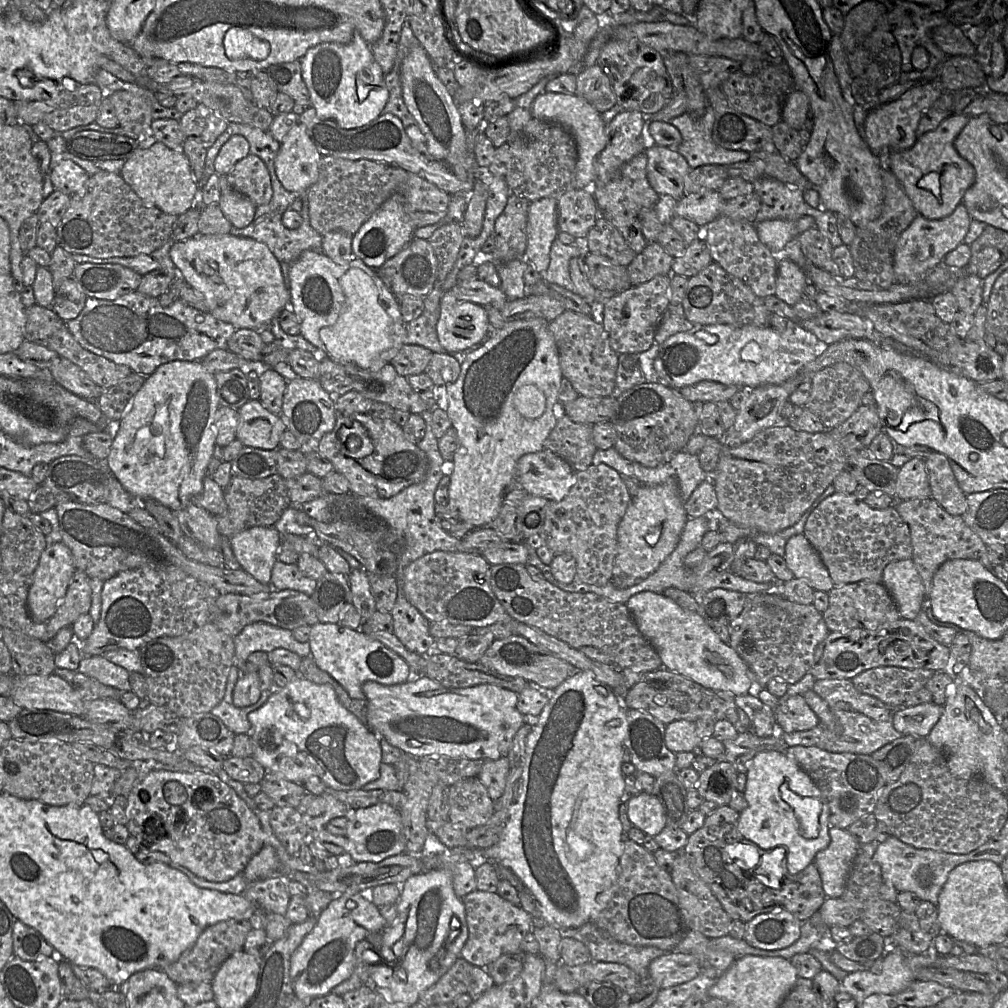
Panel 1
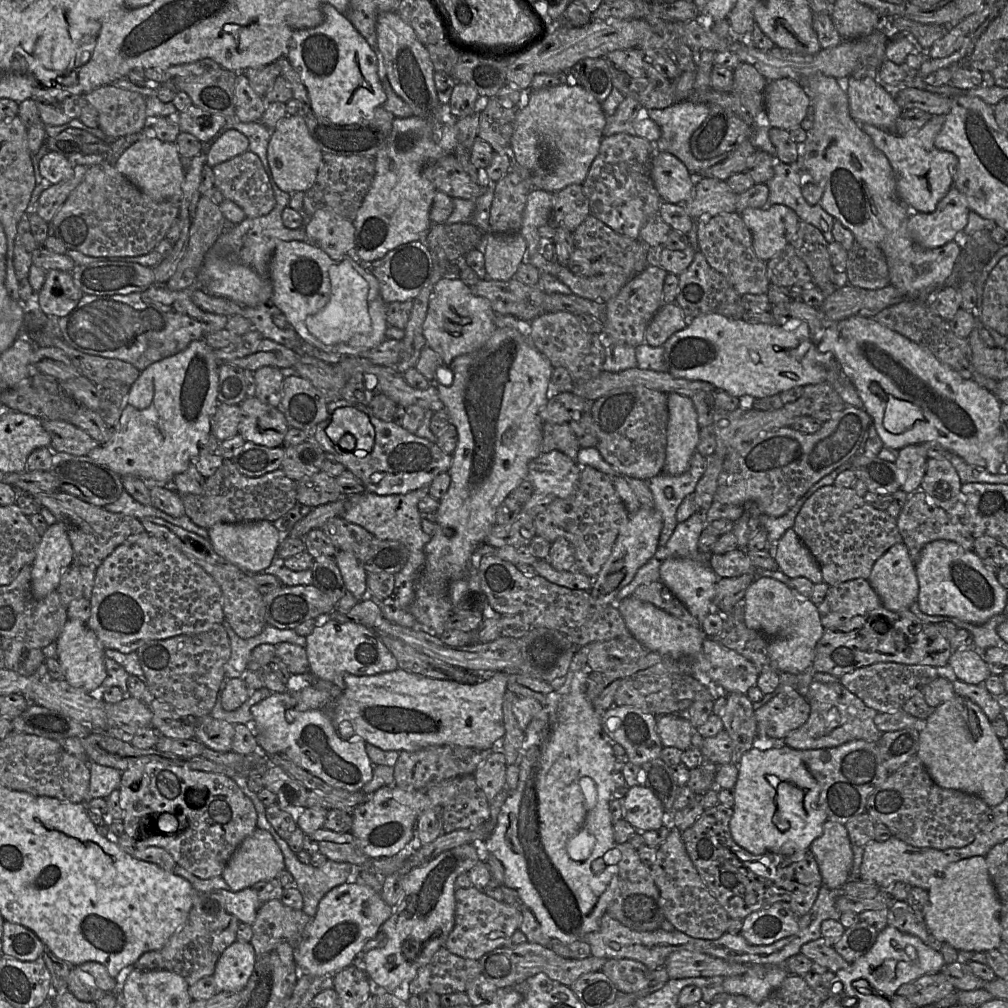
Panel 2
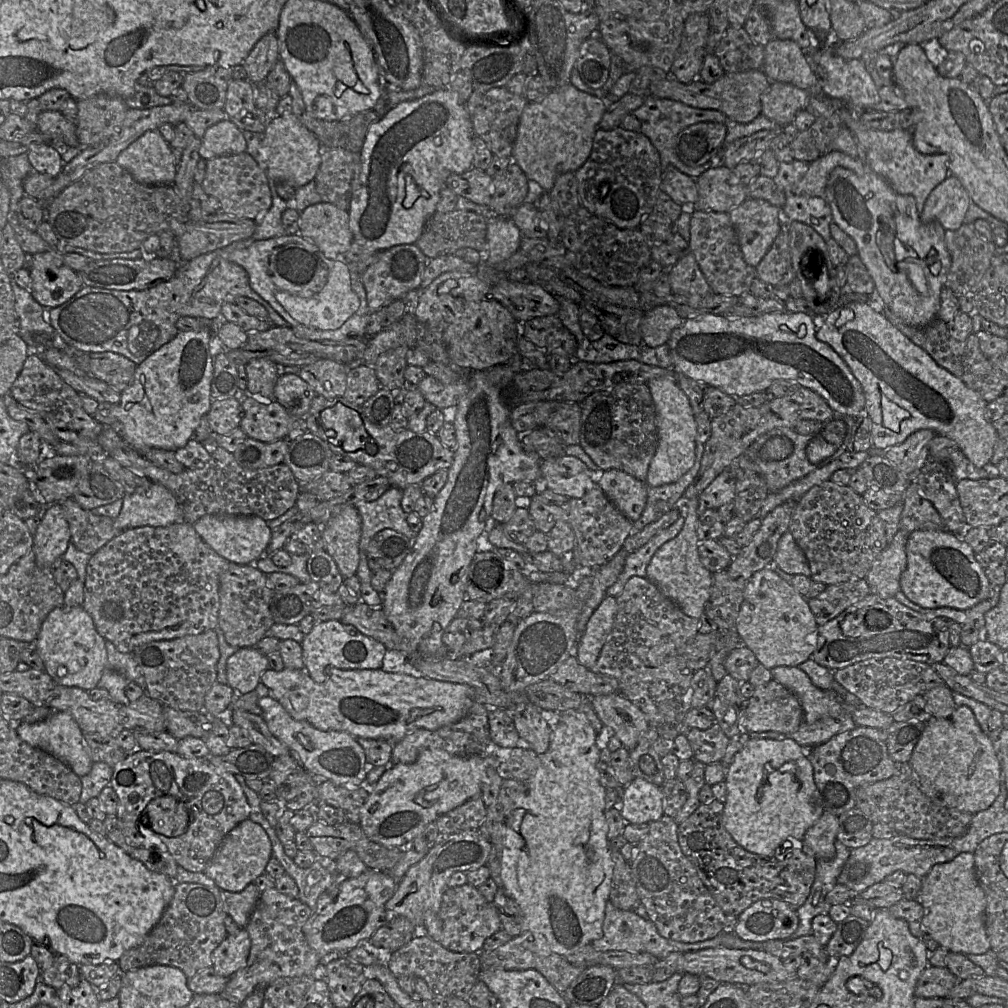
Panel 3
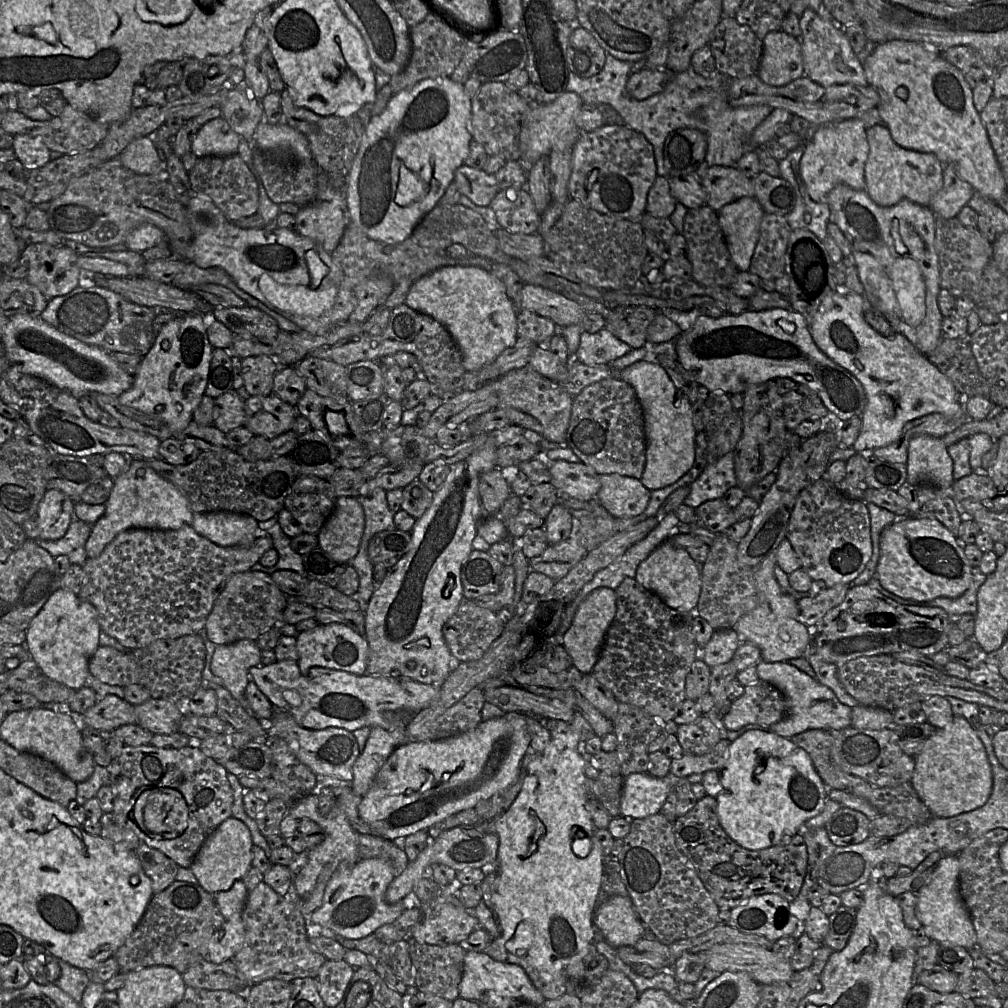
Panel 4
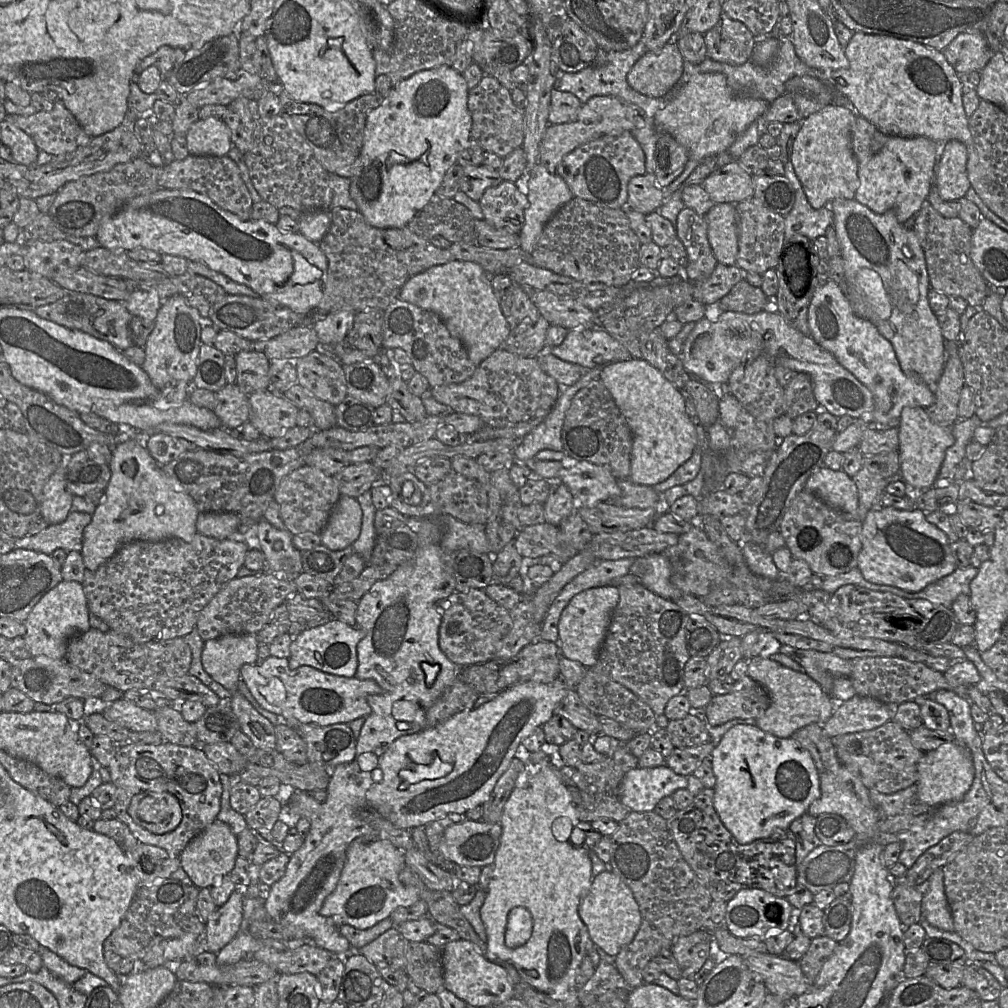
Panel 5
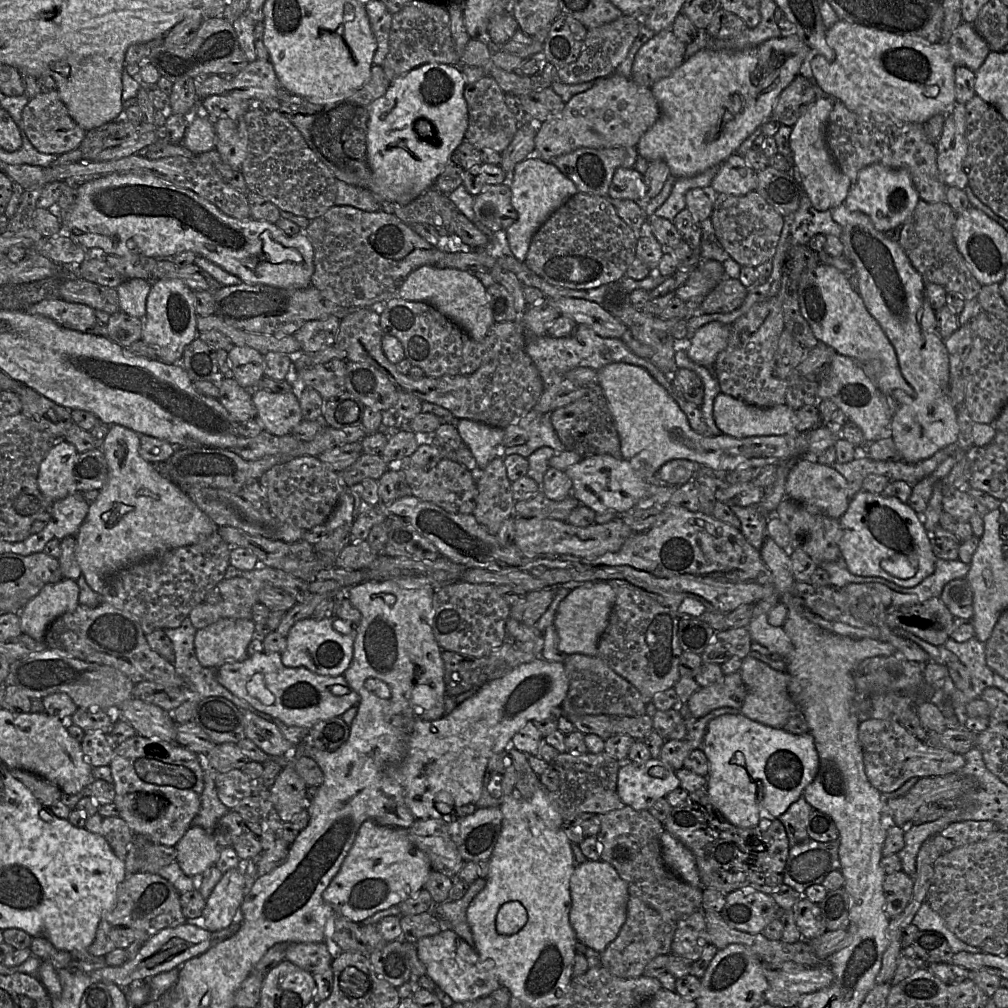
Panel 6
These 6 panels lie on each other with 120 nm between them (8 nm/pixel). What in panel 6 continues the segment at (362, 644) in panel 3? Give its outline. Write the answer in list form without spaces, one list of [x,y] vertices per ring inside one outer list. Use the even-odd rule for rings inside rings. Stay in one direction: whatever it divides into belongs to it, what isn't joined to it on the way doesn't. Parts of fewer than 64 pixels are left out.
[[[334,616],[324,619],[310,617],[296,622],[286,636],[287,646],[281,653],[283,665],[291,668],[305,667],[318,675],[343,675],[352,662],[357,627],[352,625],[348,634],[341,634],[333,628],[334,619]]]

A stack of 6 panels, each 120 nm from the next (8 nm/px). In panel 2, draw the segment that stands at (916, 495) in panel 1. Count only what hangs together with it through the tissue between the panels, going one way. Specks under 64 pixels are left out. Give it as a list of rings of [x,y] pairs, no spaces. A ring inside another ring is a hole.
[[[911,444],[898,451],[895,464],[901,475],[901,490],[908,495],[919,490],[927,460],[921,444]]]

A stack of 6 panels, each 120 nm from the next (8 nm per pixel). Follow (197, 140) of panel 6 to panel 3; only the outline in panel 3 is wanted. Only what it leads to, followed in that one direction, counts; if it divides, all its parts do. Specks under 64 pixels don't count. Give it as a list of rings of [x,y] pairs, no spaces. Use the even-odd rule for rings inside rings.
[[[224,119],[209,127],[201,142],[199,153],[205,160],[239,154],[245,152],[247,146],[242,131],[229,119]]]

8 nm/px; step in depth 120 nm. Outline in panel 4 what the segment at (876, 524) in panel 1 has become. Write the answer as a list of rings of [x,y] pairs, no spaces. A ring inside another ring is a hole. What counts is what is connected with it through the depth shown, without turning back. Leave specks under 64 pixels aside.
[[[825,477],[800,492],[790,515],[786,538],[812,580],[822,580],[827,587],[851,584],[872,555],[871,523],[866,503],[848,497]]]

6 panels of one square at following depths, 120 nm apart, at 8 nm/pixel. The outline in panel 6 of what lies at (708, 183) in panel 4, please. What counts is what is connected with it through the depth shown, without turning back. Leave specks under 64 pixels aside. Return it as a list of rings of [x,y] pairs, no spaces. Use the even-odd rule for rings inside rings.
[[[734,153],[721,164],[711,187],[717,194],[742,196],[756,190],[757,172],[749,166],[743,156]]]

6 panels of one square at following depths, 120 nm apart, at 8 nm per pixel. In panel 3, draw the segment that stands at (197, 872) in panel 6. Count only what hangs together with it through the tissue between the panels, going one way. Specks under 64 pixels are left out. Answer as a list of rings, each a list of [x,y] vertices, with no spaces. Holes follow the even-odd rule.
[[[246,819],[227,834],[203,873],[221,890],[240,892],[265,873],[272,856],[271,841],[265,830],[258,823]]]

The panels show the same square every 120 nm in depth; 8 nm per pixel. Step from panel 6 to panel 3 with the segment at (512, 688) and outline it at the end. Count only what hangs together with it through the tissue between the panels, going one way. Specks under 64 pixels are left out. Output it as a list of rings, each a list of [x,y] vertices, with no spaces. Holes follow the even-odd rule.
[[[442,749],[423,750],[415,762],[396,764],[387,770],[378,782],[369,788],[369,794],[360,808],[359,826],[371,841],[385,847],[407,848],[424,827],[436,821],[443,813],[480,794],[488,767],[485,756],[459,757]]]

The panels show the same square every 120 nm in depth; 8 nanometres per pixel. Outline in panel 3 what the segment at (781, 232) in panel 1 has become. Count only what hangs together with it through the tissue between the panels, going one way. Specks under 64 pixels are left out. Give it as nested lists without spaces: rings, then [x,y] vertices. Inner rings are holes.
[[[748,198],[728,214],[745,262],[756,267],[784,225],[782,209],[763,199]]]

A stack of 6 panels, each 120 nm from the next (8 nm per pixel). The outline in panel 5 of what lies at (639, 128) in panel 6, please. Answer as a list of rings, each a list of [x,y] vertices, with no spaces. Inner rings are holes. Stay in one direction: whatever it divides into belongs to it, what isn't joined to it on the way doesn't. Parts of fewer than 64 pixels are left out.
[[[594,96],[582,104],[575,121],[547,127],[540,143],[539,163],[549,172],[556,173],[562,159],[575,148],[602,136],[617,136],[625,131],[632,133],[642,126],[640,114],[632,104],[613,96]]]

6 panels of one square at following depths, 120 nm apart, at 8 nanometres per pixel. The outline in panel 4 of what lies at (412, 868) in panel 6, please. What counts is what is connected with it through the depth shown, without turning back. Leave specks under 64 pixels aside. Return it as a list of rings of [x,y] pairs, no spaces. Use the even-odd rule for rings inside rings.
[[[367,858],[359,859],[356,863],[341,863],[327,884],[322,905],[309,916],[309,929],[321,927],[344,938],[361,939],[373,934],[382,925],[393,922],[406,910],[403,900],[394,904],[385,901],[385,893],[395,877],[392,864],[382,858]]]

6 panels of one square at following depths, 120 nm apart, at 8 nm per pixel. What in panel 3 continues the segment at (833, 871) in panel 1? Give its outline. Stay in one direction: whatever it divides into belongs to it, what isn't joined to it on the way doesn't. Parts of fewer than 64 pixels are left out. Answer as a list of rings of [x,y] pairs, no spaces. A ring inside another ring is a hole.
[[[824,810],[820,819],[806,831],[804,842],[812,848],[817,859],[833,859],[838,830],[838,816]]]

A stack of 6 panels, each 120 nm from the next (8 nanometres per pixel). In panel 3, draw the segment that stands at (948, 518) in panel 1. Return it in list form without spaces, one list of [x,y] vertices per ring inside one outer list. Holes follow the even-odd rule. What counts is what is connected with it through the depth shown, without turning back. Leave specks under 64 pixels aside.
[[[910,483],[902,496],[904,500],[900,527],[909,535],[916,530],[945,530],[939,512],[922,495],[917,484]]]

